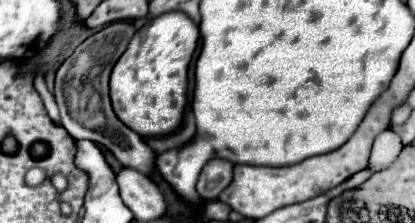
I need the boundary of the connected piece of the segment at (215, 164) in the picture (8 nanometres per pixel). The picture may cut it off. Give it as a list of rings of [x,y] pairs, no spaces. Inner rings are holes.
[[[213,158],[211,162],[207,162],[207,166],[203,168],[199,182],[197,182],[197,190],[205,200],[215,200],[233,180],[233,162],[227,162],[223,158]]]

